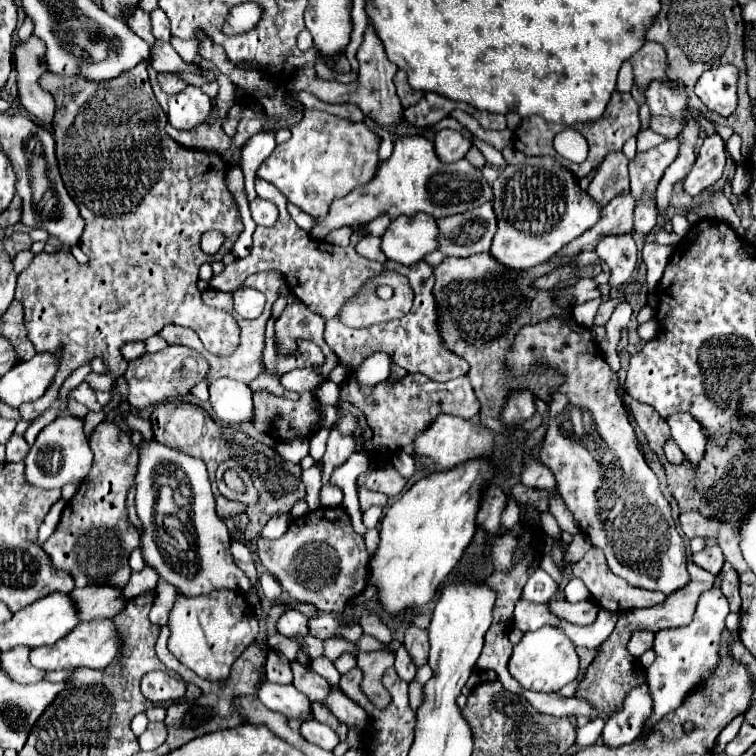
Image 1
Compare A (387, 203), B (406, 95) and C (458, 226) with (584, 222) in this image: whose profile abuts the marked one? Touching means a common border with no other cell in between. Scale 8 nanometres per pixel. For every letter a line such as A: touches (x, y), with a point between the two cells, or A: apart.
A: touches (492, 193)
B: apart
C: touches (496, 225)

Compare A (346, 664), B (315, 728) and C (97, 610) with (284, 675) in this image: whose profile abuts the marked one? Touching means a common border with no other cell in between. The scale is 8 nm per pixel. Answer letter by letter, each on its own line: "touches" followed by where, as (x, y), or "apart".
A: apart
B: apart
C: apart

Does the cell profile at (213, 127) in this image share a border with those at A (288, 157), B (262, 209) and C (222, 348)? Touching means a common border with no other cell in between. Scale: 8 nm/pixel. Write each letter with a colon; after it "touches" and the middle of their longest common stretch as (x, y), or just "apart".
A: apart
B: apart
C: touches (186, 145)

